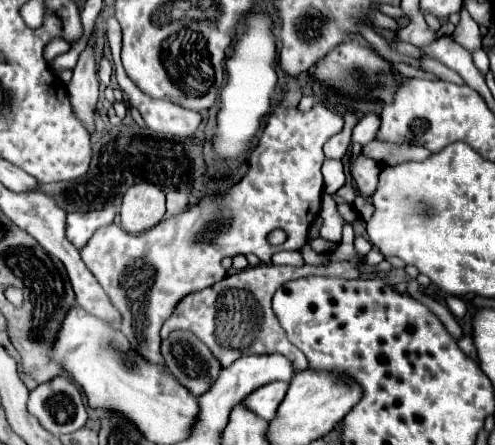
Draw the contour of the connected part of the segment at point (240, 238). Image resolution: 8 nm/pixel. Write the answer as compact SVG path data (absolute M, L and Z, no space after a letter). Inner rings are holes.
M316 105L308 113L302 113L298 109L276 107L274 113L268 117L266 129L262 131L258 151L252 151L250 155L248 173L238 185L230 187L226 195L206 197L198 205L192 205L186 211L164 219L162 223L140 235L130 235L116 223L100 227L92 235L92 239L80 251L82 261L86 263L86 267L90 267L98 283L106 287L106 293L110 295L110 299L114 299L118 311L122 311L120 331L130 339L130 347L138 347L138 351L142 351L142 355L146 355L146 359L154 363L164 363L160 355L162 323L170 317L176 303L184 295L194 293L198 289L206 289L224 277L224 267L222 267L224 257L254 253L262 263L270 263L270 257L276 251L286 251L286 249L298 251L306 243L308 227L320 211L320 197L324 187L320 173L320 167L324 163L322 147L332 135L340 133L342 127L344 127L344 117L324 105ZM274 229L282 229L286 233L286 241L282 245L268 243L268 233Z

